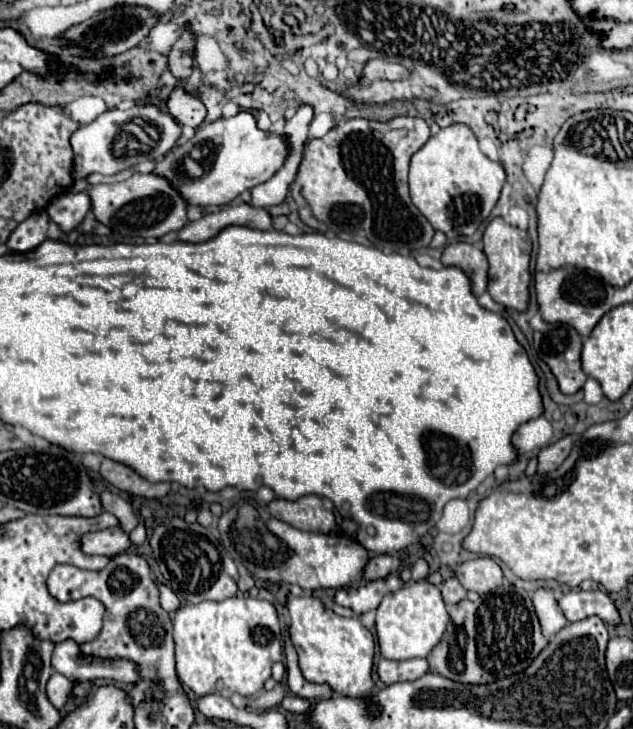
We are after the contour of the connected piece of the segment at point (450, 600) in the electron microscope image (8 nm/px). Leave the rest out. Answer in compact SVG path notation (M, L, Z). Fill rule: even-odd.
M454 576L448 578L448 580L444 580L440 592L442 592L442 598L444 598L446 604L456 604L456 602L460 602L460 600L466 598L466 590L462 588L462 584Z

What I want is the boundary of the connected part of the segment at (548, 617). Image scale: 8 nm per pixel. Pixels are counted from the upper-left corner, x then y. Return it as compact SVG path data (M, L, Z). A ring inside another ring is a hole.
M538 588L532 594L532 602L534 602L536 616L542 624L546 638L554 636L558 630L562 630L568 624L568 620L564 618L564 614L562 614L562 610L554 598L554 592L550 588Z

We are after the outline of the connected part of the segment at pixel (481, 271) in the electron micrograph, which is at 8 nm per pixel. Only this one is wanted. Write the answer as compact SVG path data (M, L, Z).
M468 242L450 244L450 246L446 246L440 260L444 266L456 266L456 268L464 270L464 274L470 278L474 296L480 296L486 292L488 262L486 262L484 252L478 246L468 244Z

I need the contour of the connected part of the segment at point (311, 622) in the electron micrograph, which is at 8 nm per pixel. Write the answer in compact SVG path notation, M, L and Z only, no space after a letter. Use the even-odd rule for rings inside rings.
M286 596L286 608L290 614L290 640L298 652L302 674L310 682L326 682L334 692L362 698L374 688L372 682L372 658L374 636L356 618L342 618L322 604L316 596Z

